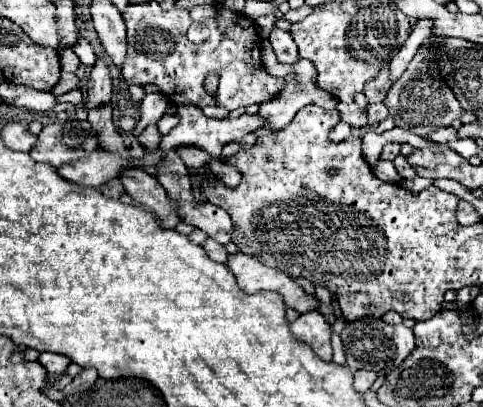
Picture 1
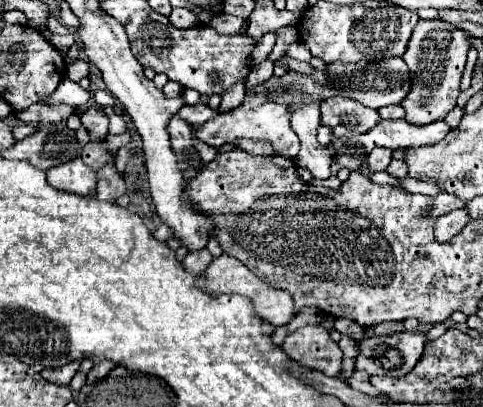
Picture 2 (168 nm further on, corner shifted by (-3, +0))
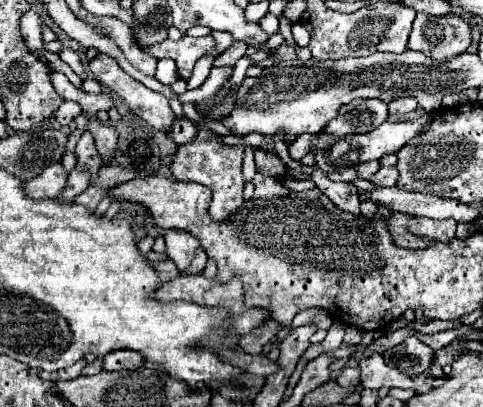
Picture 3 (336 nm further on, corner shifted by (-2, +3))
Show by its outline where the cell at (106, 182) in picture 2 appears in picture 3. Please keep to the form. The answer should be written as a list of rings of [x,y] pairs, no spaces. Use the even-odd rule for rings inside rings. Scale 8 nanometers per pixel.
[[[96,120],[94,122],[88,122],[84,126],[84,130],[88,130],[94,136],[96,148],[98,148],[100,156],[104,158],[104,164],[108,164],[110,158],[112,158],[112,152],[116,148],[116,142],[118,142],[116,130],[110,124],[102,124],[102,122],[96,122]]]

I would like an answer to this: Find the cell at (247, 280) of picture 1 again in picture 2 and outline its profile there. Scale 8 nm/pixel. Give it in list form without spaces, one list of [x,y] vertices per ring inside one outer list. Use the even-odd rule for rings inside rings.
[[[225,253],[219,255],[219,257],[215,257],[211,261],[211,265],[207,267],[203,279],[199,281],[199,287],[203,287],[211,295],[219,295],[219,293],[231,295],[231,293],[239,293],[239,295],[249,297],[253,301],[253,305],[255,305],[255,313],[263,321],[267,321],[271,325],[287,325],[295,317],[295,313],[293,313],[295,311],[295,303],[293,303],[293,297],[291,297],[289,291],[271,287],[267,281],[259,279],[251,269],[247,269],[239,259],[235,259],[231,255],[225,255]]]

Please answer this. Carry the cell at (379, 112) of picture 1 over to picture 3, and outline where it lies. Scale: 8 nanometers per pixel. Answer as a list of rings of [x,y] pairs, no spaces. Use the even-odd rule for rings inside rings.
[[[398,98],[398,100],[392,100],[388,108],[390,108],[390,114],[408,114],[418,108],[418,102],[416,98]]]

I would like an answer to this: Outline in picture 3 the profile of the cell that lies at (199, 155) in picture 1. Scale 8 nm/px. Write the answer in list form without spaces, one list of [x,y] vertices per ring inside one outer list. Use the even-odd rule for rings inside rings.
[[[98,54],[96,58],[92,58],[88,62],[88,72],[94,76],[94,80],[114,90],[128,104],[128,108],[150,126],[168,130],[174,124],[176,116],[170,110],[168,100],[162,94],[152,92],[144,84],[130,78],[110,56]]]

